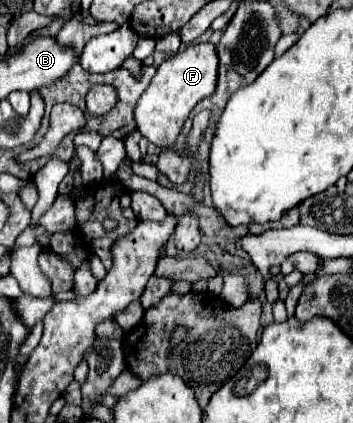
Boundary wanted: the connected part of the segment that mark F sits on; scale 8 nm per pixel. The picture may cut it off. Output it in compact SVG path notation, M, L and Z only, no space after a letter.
M211 42L189 44L179 54L173 54L167 60L163 60L135 108L135 120L141 134L157 146L173 148L193 108L203 98L209 98L215 92L217 72L219 72L219 56L215 44Z

